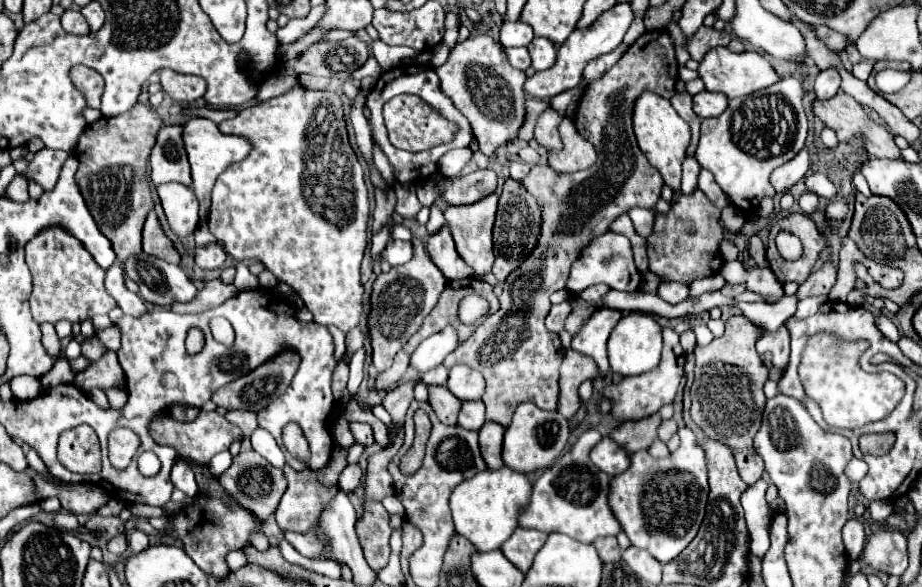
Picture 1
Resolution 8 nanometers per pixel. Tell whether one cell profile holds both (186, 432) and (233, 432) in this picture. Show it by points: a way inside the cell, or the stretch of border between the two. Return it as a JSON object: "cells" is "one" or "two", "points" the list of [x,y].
{"cells":"one","points":[[195,435]]}

